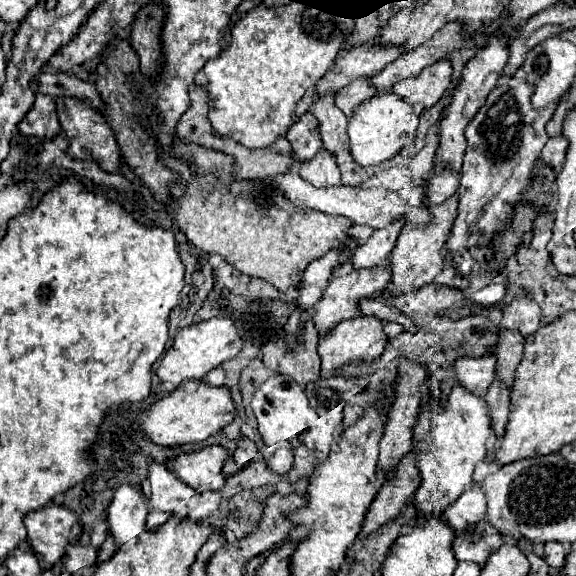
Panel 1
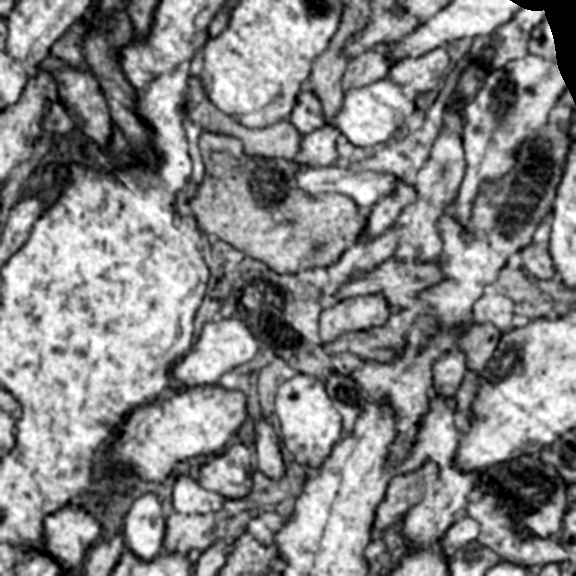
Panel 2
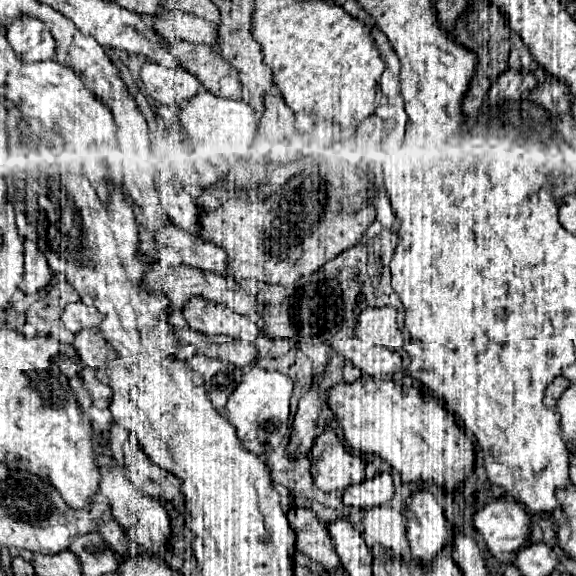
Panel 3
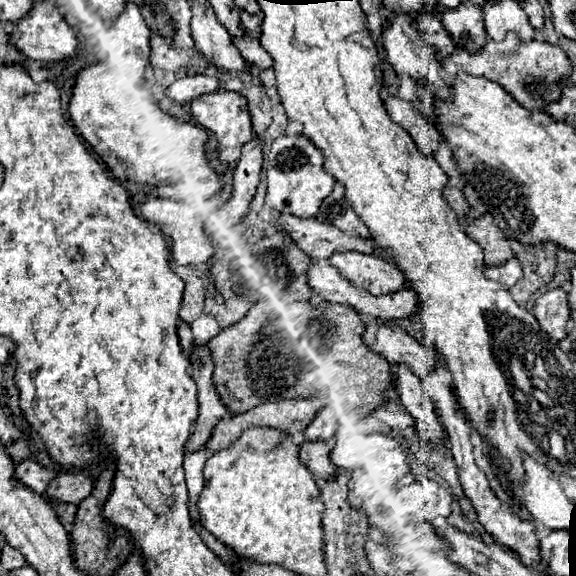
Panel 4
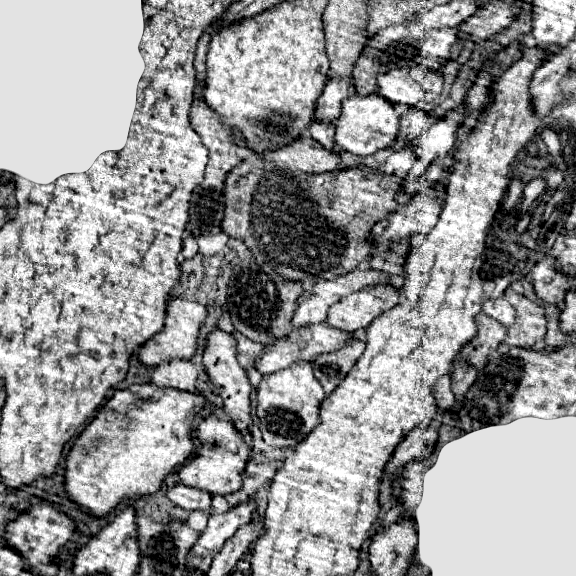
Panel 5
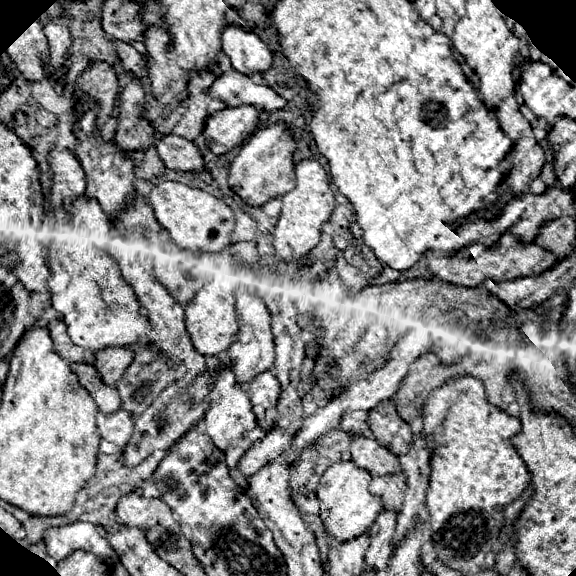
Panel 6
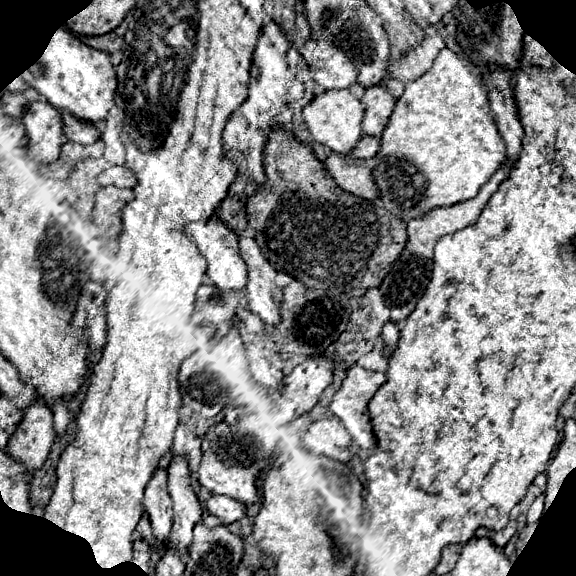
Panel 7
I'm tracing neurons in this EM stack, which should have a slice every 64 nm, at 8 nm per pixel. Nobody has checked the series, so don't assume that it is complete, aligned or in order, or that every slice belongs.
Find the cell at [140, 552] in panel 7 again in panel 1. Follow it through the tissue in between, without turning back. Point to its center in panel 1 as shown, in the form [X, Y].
[276, 574]

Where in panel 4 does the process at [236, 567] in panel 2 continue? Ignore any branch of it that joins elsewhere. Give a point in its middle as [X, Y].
[250, 47]

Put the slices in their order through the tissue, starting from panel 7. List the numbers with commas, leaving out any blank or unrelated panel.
7, 5, 4, 3, 2, 1, 6

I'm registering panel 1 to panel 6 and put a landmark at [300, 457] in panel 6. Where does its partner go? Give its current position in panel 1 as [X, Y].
[389, 190]

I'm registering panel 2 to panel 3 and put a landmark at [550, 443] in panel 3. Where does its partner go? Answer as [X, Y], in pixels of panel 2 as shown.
[15, 453]

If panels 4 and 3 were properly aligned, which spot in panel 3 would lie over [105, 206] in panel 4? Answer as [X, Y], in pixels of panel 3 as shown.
[444, 360]

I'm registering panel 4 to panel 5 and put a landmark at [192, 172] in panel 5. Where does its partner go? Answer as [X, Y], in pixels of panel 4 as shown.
[185, 395]

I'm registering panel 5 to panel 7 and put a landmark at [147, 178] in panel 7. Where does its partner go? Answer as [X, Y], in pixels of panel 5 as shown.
[472, 289]

